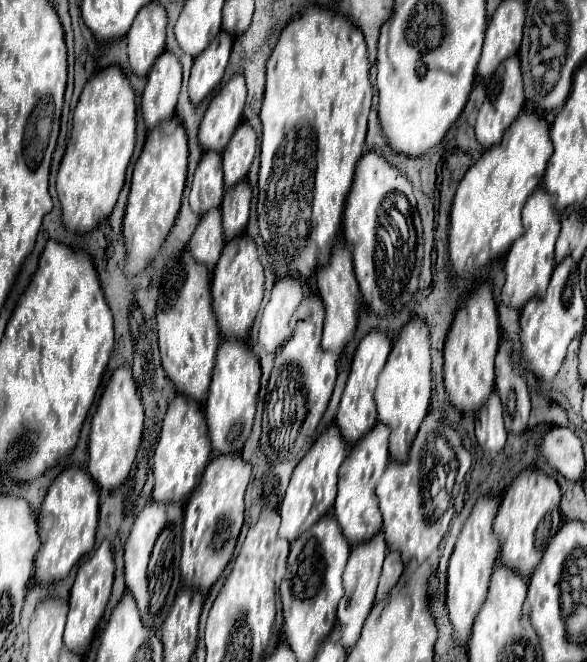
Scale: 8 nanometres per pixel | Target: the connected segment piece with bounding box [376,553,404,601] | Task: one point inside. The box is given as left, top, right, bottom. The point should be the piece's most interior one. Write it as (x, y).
(393, 567)

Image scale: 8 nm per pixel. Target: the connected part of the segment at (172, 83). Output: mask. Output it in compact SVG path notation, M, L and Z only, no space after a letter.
M164 51L150 69L148 83L142 95L142 117L148 131L174 117L180 85L182 65L174 53Z

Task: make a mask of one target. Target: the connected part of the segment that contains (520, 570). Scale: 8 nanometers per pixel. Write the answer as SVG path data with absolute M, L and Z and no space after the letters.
M536 469L522 471L502 497L498 515L494 519L494 533L498 535L498 541L500 541L500 561L502 565L514 569L524 579L530 579L530 575L534 573L534 569L538 567L542 559L542 551L538 551L534 545L536 527L546 517L546 513L550 513L552 509L560 505L560 497L562 493L556 479Z

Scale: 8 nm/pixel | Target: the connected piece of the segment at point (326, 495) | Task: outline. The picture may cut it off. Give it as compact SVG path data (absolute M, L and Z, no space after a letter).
M332 425L326 435L322 435L312 449L302 457L302 461L296 465L288 491L284 495L284 501L280 505L280 515L282 515L282 527L280 527L280 537L286 541L298 539L298 535L304 531L304 523L310 517L310 511L316 505L320 505L320 515L324 515L336 499L336 483L338 483L338 467L346 459L346 447L338 435L338 429Z

